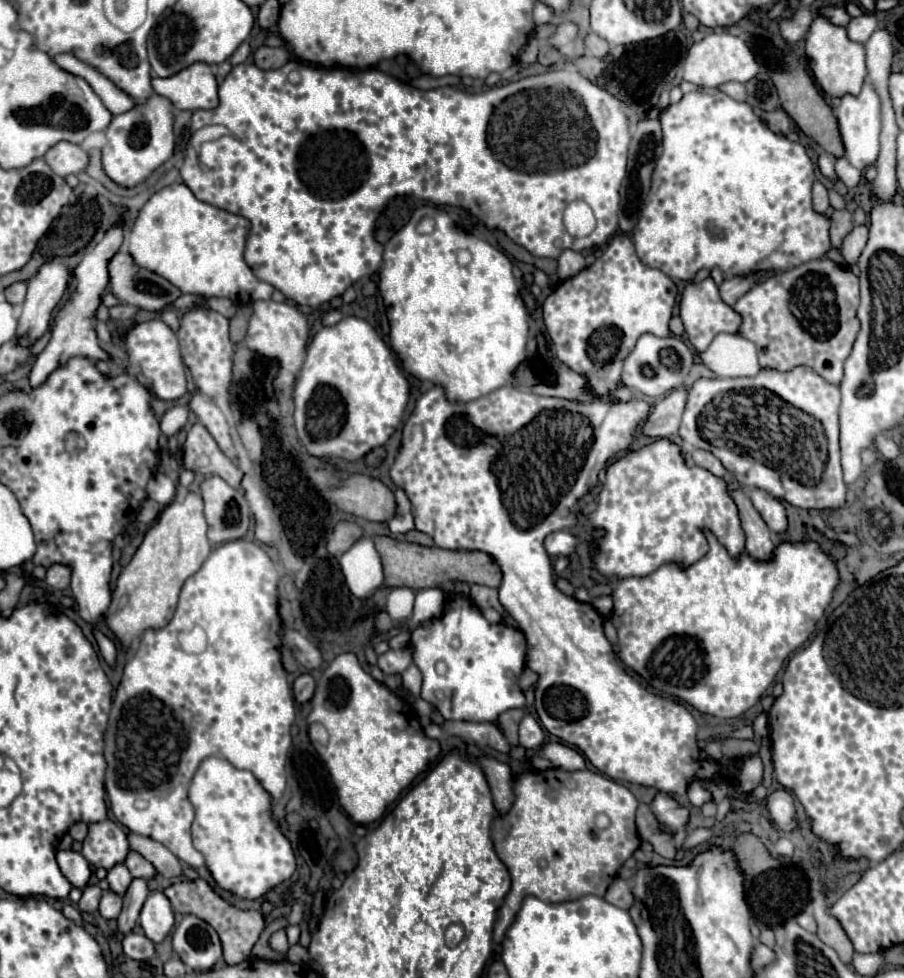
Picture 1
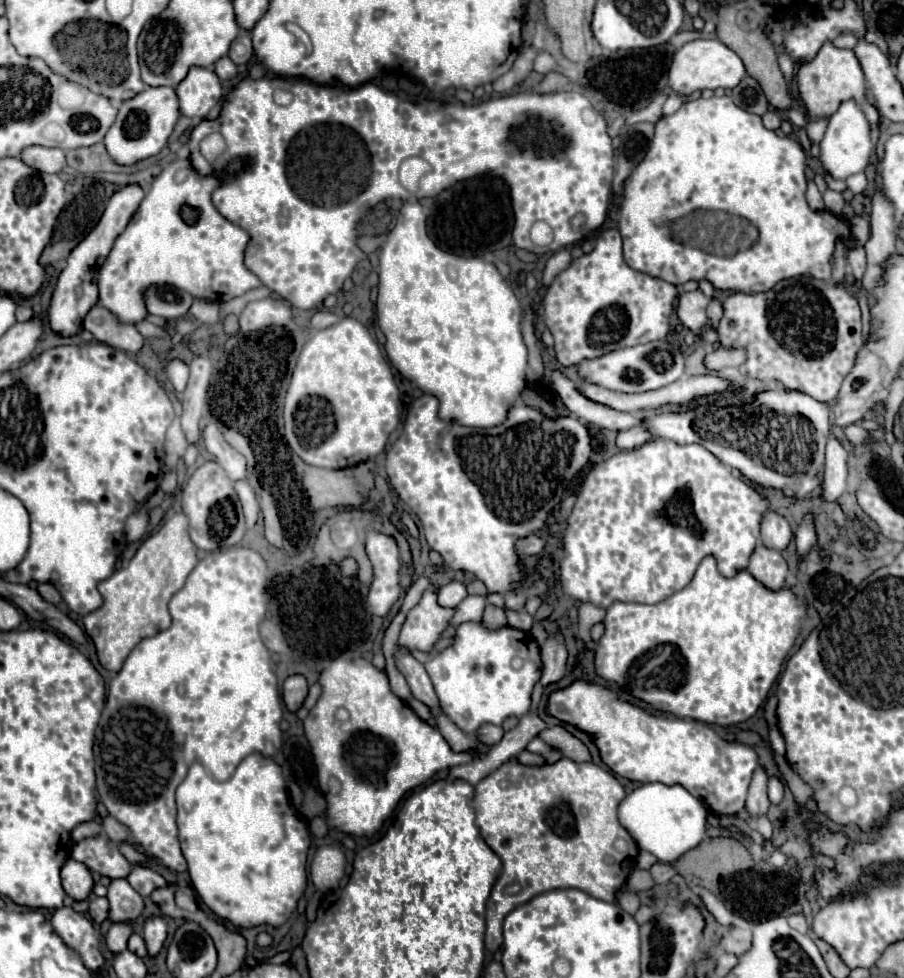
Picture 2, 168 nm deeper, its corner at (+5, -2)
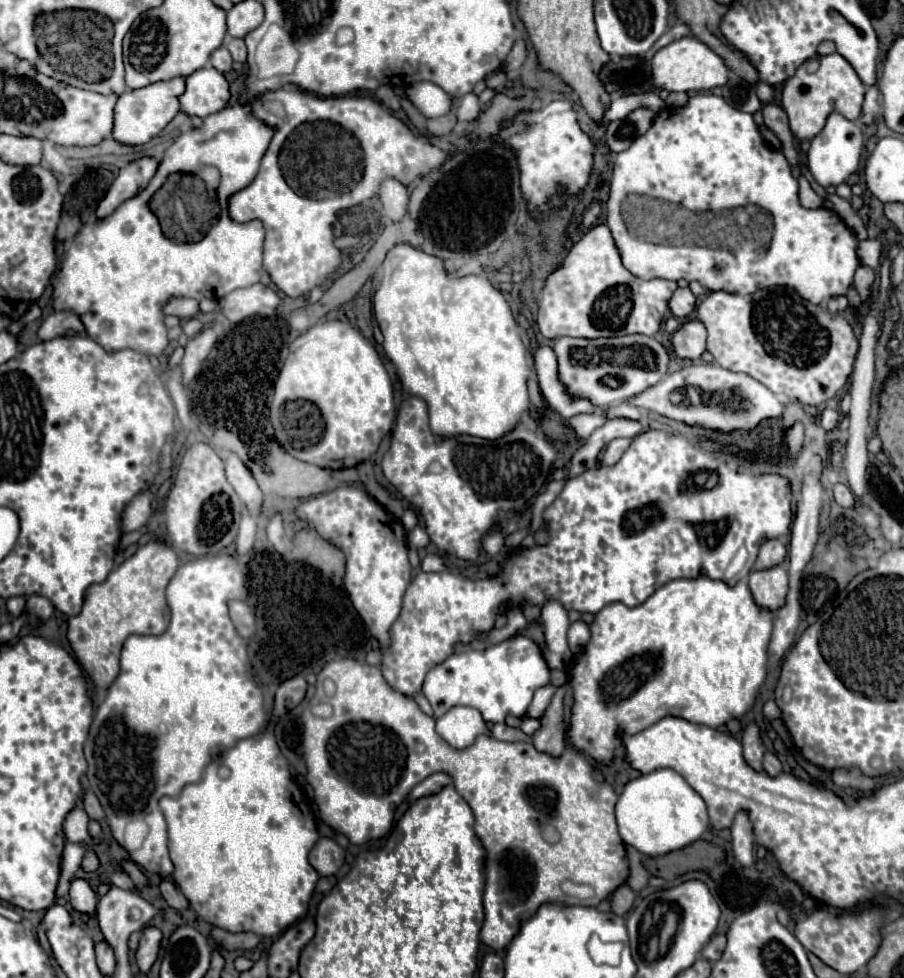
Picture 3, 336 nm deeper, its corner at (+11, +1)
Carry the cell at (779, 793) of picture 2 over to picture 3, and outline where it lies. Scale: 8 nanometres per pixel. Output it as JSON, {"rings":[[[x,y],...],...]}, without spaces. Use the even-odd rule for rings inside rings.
{"rings":[[[766,753],[766,757],[764,757],[764,771],[766,771],[770,777],[776,777],[776,775],[782,773],[782,765],[780,765],[780,761],[776,759],[774,753]]]}

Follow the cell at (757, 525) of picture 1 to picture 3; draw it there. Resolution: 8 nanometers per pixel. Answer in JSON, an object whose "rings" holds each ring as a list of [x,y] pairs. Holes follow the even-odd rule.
{"rings":[[[774,565],[762,571],[750,571],[748,587],[758,605],[776,611],[784,605],[784,593],[788,591],[786,569],[782,565]]]}

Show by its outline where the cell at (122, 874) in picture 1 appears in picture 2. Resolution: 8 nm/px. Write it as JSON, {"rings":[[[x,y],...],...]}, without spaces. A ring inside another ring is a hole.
{"rings":[[[112,880],[108,886],[110,920],[112,922],[136,922],[144,912],[144,898],[128,884],[128,880]]]}

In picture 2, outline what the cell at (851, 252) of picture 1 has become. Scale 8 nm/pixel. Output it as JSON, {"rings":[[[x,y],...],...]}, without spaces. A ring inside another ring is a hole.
{"rings":[[[856,246],[848,252],[848,266],[854,272],[854,276],[858,280],[862,280],[864,272],[866,272],[866,252],[864,252],[862,246]]]}

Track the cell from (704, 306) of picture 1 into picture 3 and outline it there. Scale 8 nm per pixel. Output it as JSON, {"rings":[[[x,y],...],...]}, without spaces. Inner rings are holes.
{"rings":[[[686,287],[686,289],[676,289],[676,293],[670,299],[670,311],[674,313],[674,317],[684,319],[688,315],[692,315],[696,309],[696,297],[694,293]]]}

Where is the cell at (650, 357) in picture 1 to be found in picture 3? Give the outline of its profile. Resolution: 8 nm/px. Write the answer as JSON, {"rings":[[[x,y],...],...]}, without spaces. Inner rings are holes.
{"rings":[[[648,335],[606,337],[596,341],[560,337],[554,341],[552,349],[558,357],[560,379],[568,391],[576,397],[588,397],[596,405],[610,405],[642,393],[644,389],[656,385],[666,375],[670,365],[666,347]]]}

